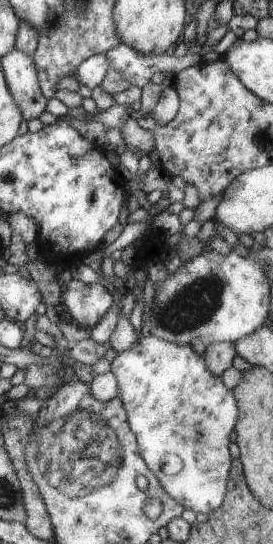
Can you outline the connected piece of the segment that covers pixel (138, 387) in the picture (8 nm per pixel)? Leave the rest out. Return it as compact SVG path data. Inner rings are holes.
M145 335L127 351L117 353L111 362L111 373L119 388L116 398L128 409L130 428L136 433L142 460L149 465L165 491L196 514L218 510L228 495L233 470L230 437L240 415L236 395L232 395L220 377L208 370L203 355L198 355L191 345L176 344L155 336Z

